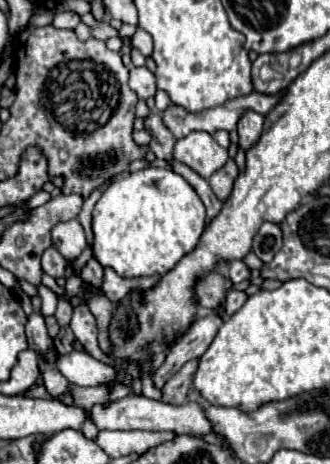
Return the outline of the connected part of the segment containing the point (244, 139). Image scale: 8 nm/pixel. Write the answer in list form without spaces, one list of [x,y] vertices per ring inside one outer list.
[[[246,112],[246,116],[238,122],[238,136],[240,136],[242,150],[252,148],[252,144],[256,144],[256,140],[260,140],[262,124],[264,124],[264,116],[260,116],[256,112]]]

